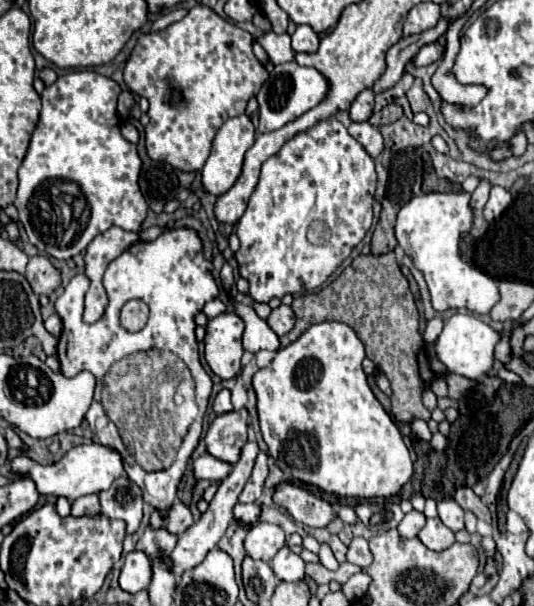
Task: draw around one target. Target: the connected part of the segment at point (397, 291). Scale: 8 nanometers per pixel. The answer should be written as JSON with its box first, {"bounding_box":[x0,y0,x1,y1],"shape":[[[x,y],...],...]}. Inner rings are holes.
{"bounding_box":[281,254,477,422],"shape":[[[381,254],[381,256],[357,256],[337,280],[325,286],[317,294],[305,294],[293,300],[293,312],[297,316],[295,328],[281,338],[281,348],[289,342],[295,342],[311,324],[317,322],[345,322],[349,324],[359,340],[367,350],[367,358],[377,364],[377,368],[389,378],[393,396],[391,396],[391,410],[395,420],[411,422],[415,418],[429,420],[429,412],[423,406],[421,394],[429,388],[435,380],[445,380],[449,384],[449,398],[459,400],[469,388],[475,388],[477,382],[445,372],[435,374],[429,368],[425,356],[425,342],[419,332],[419,314],[415,308],[413,294],[409,290],[407,278],[401,274],[399,264],[395,262],[395,254]]]}

